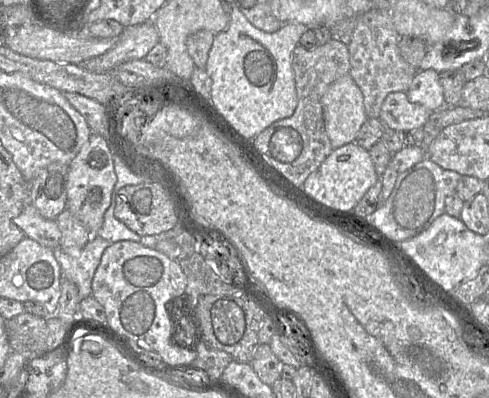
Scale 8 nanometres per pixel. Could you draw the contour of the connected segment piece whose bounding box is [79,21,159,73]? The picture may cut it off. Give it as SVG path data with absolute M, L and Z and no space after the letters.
M152 21L124 27L115 46L79 65L94 73L105 73L121 63L144 58L158 42L159 35Z

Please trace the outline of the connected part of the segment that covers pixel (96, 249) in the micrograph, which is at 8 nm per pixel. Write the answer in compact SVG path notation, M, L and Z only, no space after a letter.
M92 235L79 253L67 253L61 246L53 249L61 267L62 280L69 280L77 286L80 302L92 294L94 274L103 252L110 244L100 236Z

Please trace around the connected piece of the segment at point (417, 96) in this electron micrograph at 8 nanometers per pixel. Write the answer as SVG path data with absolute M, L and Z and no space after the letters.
M431 69L418 70L405 93L411 103L420 104L431 111L445 106L439 73Z

